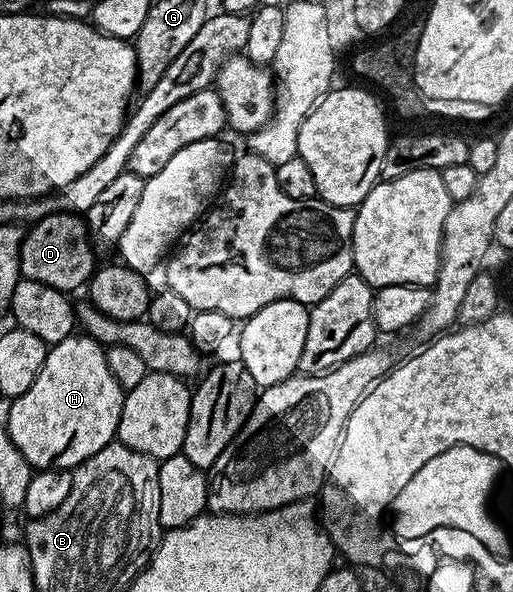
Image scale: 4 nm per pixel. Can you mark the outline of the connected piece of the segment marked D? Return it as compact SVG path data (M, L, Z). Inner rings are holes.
M53 212L25 231L20 247L20 275L23 279L54 286L54 290L72 294L75 288L83 289L92 279L98 261L92 253L94 241L88 235L88 225L79 215L70 212Z

